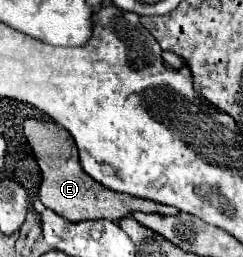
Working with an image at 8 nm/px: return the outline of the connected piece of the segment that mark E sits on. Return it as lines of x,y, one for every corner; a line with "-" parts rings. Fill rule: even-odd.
28,119
28,121
24,121
24,135
26,135
26,139
36,155
36,161
40,165
40,171
42,171
42,185
40,185
38,197
44,203
44,207
52,209
60,217
64,217
72,223
78,223
78,221
96,221
96,219
120,221
122,217
128,217
134,211
158,213
158,215
176,215
178,213
176,207
160,205
160,203
132,197
132,195
112,193
110,189
104,189
98,181
92,181
92,177
88,177
78,163
78,149
74,145
72,135
58,123

